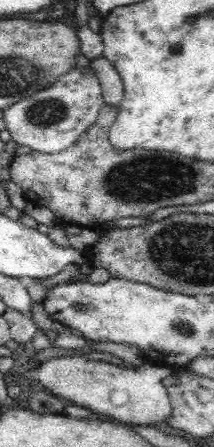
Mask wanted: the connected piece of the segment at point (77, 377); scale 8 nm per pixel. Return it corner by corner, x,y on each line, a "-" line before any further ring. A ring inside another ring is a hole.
81,355
61,357
42,363
38,368
26,372
26,379
49,387
53,395
61,395
73,403
81,403
81,407
109,415
122,423
151,426
163,423
171,416
171,403
161,379
171,375
170,366
159,366
149,361
138,370
121,368
111,363
87,361
-
121,391
121,393
115,393

